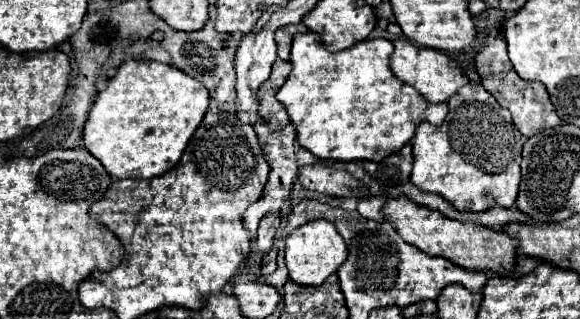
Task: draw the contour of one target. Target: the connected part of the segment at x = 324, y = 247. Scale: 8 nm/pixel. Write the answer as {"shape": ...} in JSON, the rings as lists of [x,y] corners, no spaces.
{"shape":[[[312,220],[290,232],[286,238],[286,266],[290,272],[290,280],[300,286],[320,286],[330,274],[344,264],[348,256],[348,248],[344,238],[336,232],[336,226],[328,220]]]}

